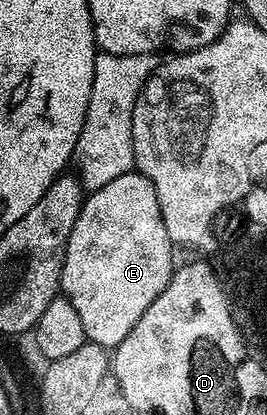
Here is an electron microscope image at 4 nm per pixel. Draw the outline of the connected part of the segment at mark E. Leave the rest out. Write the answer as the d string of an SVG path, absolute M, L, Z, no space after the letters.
M133 169L122 177L114 177L110 185L102 185L85 198L80 206L78 221L74 221L74 229L70 229L70 241L62 261L60 295L74 305L89 344L100 349L115 349L126 333L138 325L138 317L150 309L154 297L158 297L170 281L174 270L172 250L173 241L166 233L162 209L158 209L158 193L154 193L154 185L150 185L150 181L139 171Z

